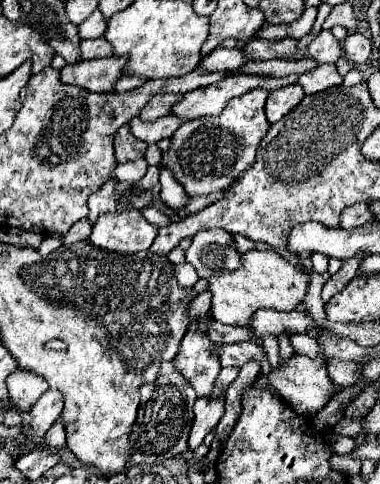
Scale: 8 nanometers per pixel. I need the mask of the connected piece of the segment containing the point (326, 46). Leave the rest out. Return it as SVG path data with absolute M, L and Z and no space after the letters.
M321 31L309 45L307 45L307 55L309 59L317 63L335 63L341 57L341 43L331 35L331 31Z

